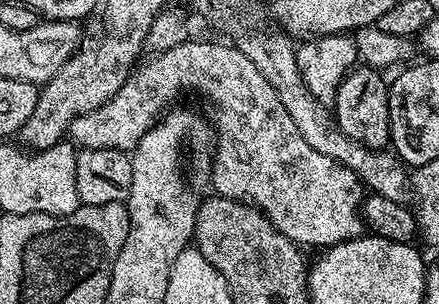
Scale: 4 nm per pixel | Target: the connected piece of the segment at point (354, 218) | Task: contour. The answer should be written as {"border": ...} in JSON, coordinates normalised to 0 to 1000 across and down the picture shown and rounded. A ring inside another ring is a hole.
{"border":[[[433,125],[390,164],[337,181],[333,194],[310,207],[276,296],[267,296],[248,336],[203,362],[203,375],[185,375],[162,405],[159,457],[182,490],[255,487],[296,503],[362,385],[405,332],[399,326],[415,303],[446,303],[465,316],[490,365],[490,480],[481,516],[478,599],[487,641],[581,674],[649,783],[683,809],[720,803],[727,822],[743,822],[759,803],[829,773],[831,727],[822,674],[831,655],[831,622],[813,572],[779,553],[759,520],[722,507],[722,493],[713,493],[713,480],[686,454],[686,428],[667,414],[667,388],[658,388],[658,362],[640,349],[631,299],[613,283],[585,217],[531,141],[497,145],[490,132]]]}

